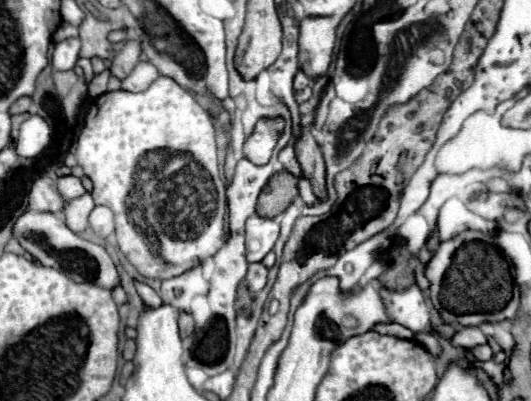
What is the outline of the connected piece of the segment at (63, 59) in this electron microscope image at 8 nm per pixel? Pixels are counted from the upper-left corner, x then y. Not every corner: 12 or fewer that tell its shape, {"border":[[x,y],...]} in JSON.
{"border":[[78,38],[56,44],[52,54],[54,70],[72,70],[80,52]]}

